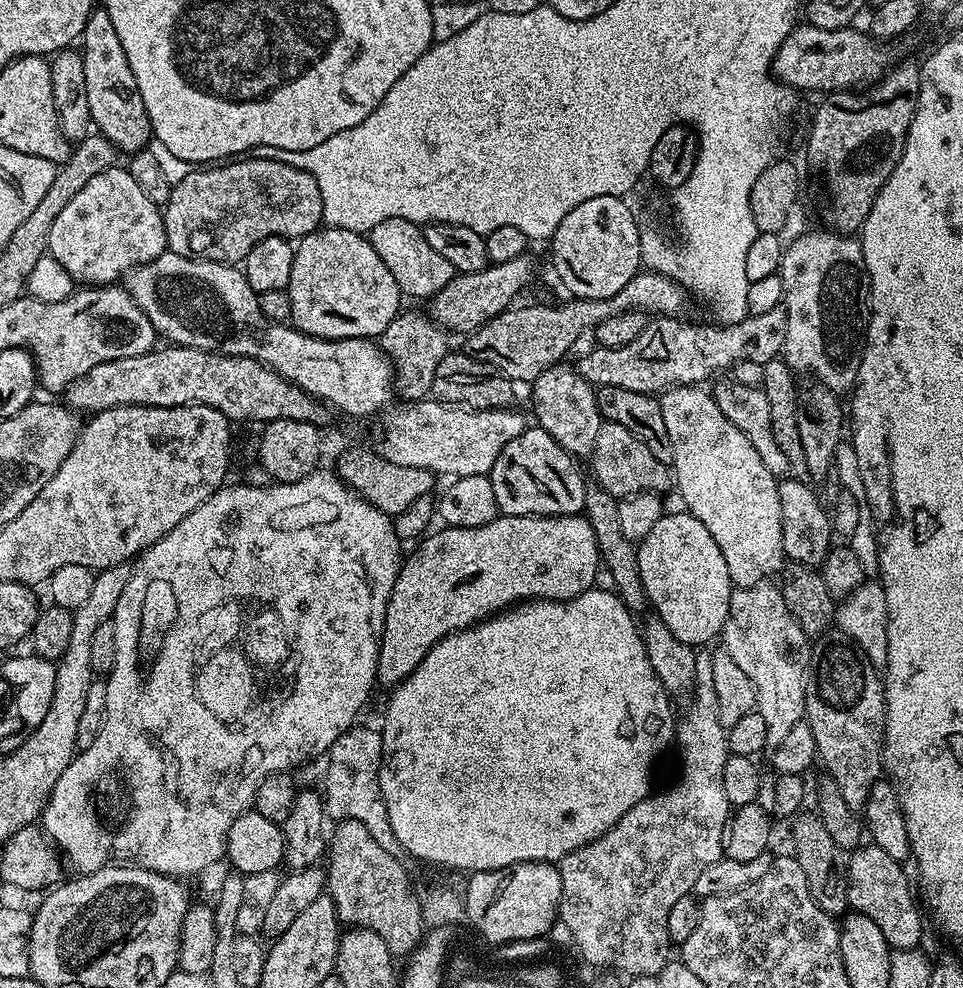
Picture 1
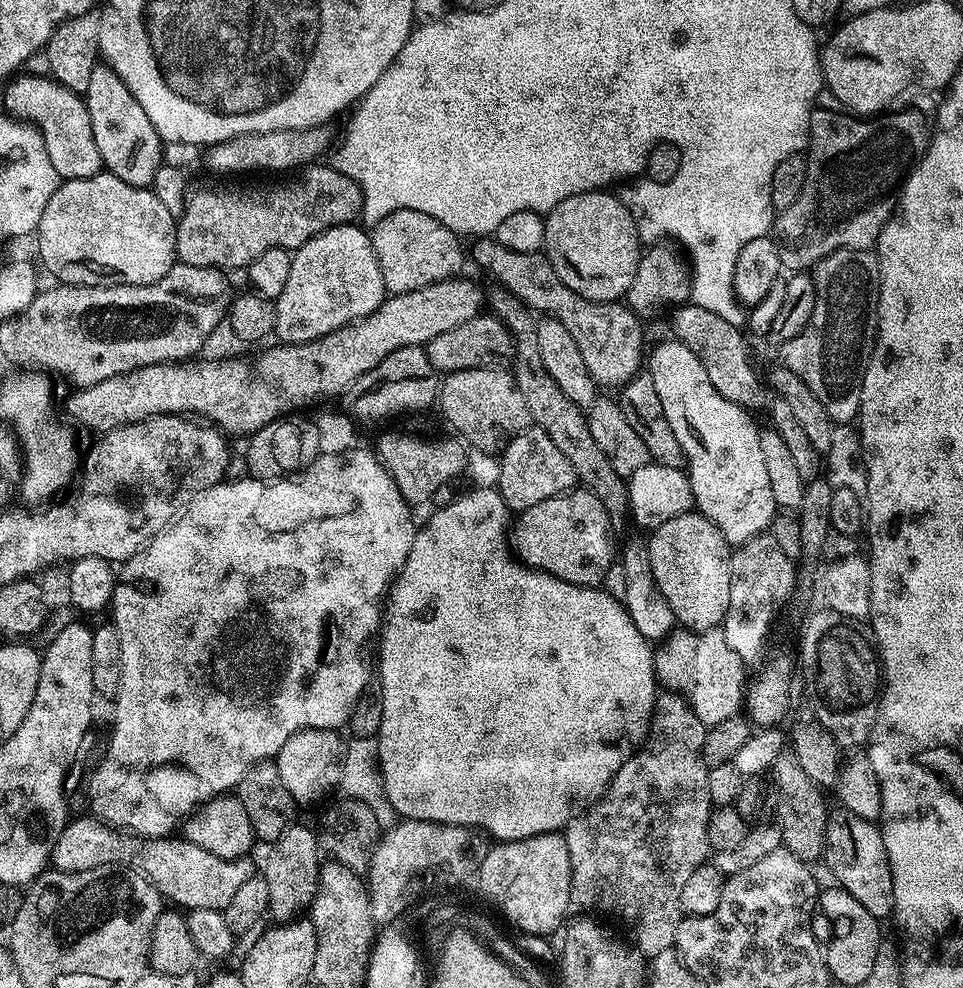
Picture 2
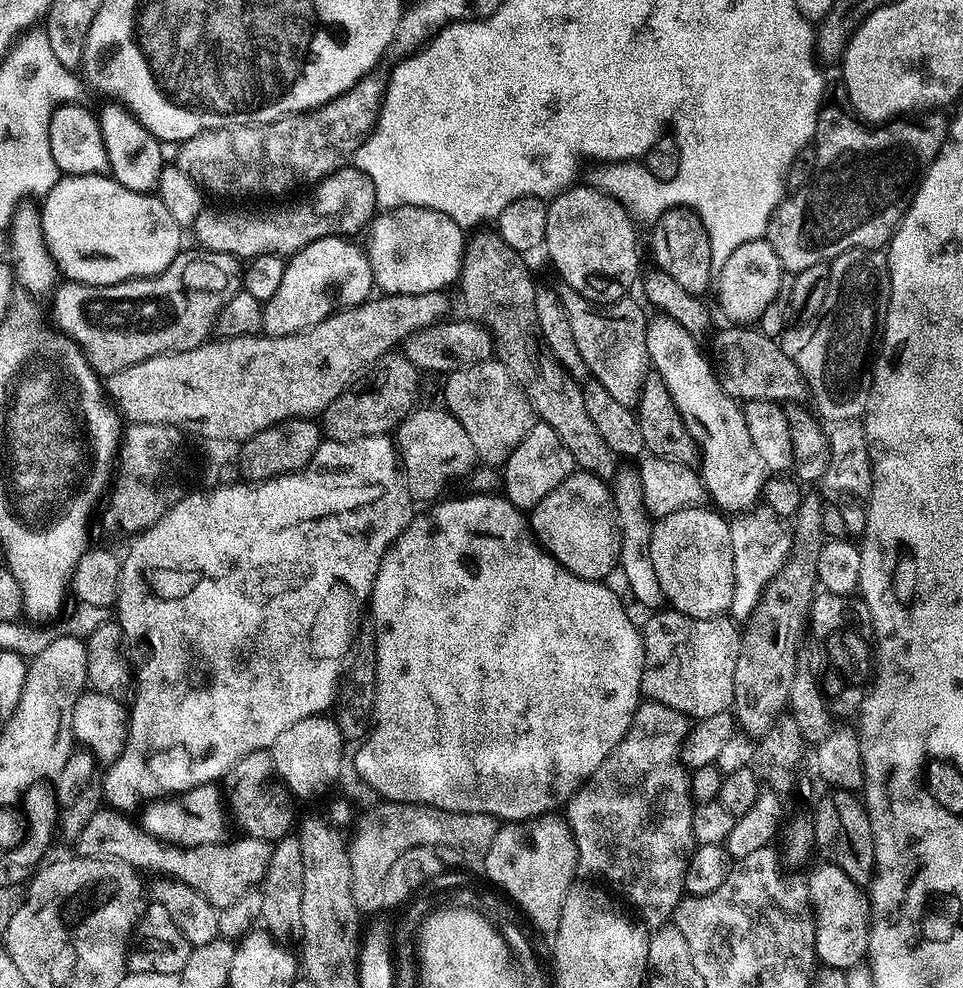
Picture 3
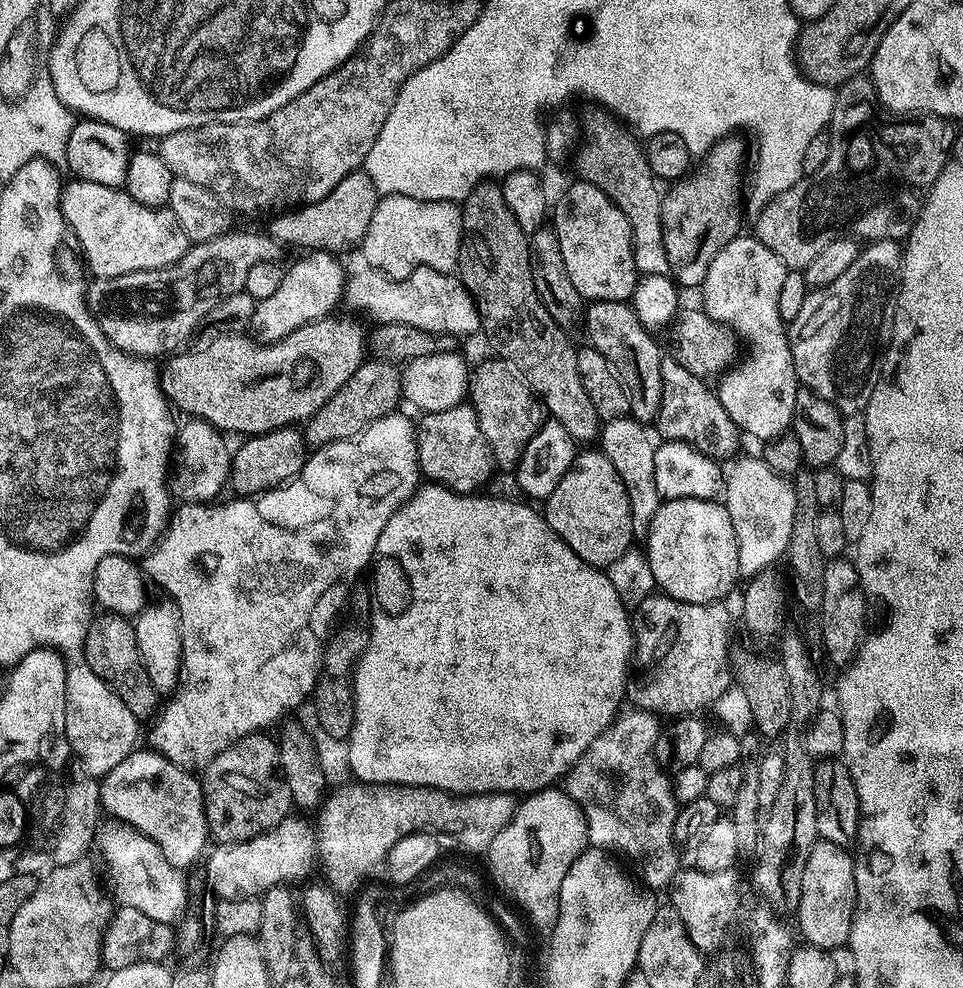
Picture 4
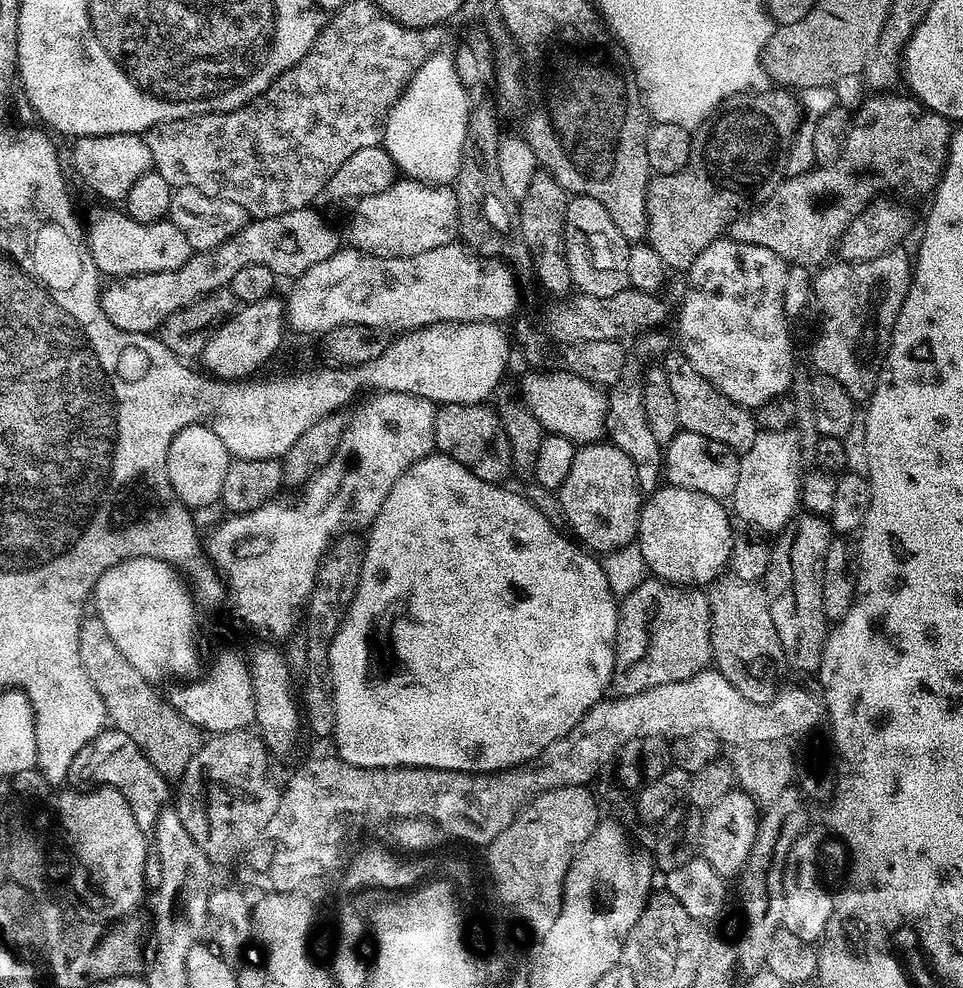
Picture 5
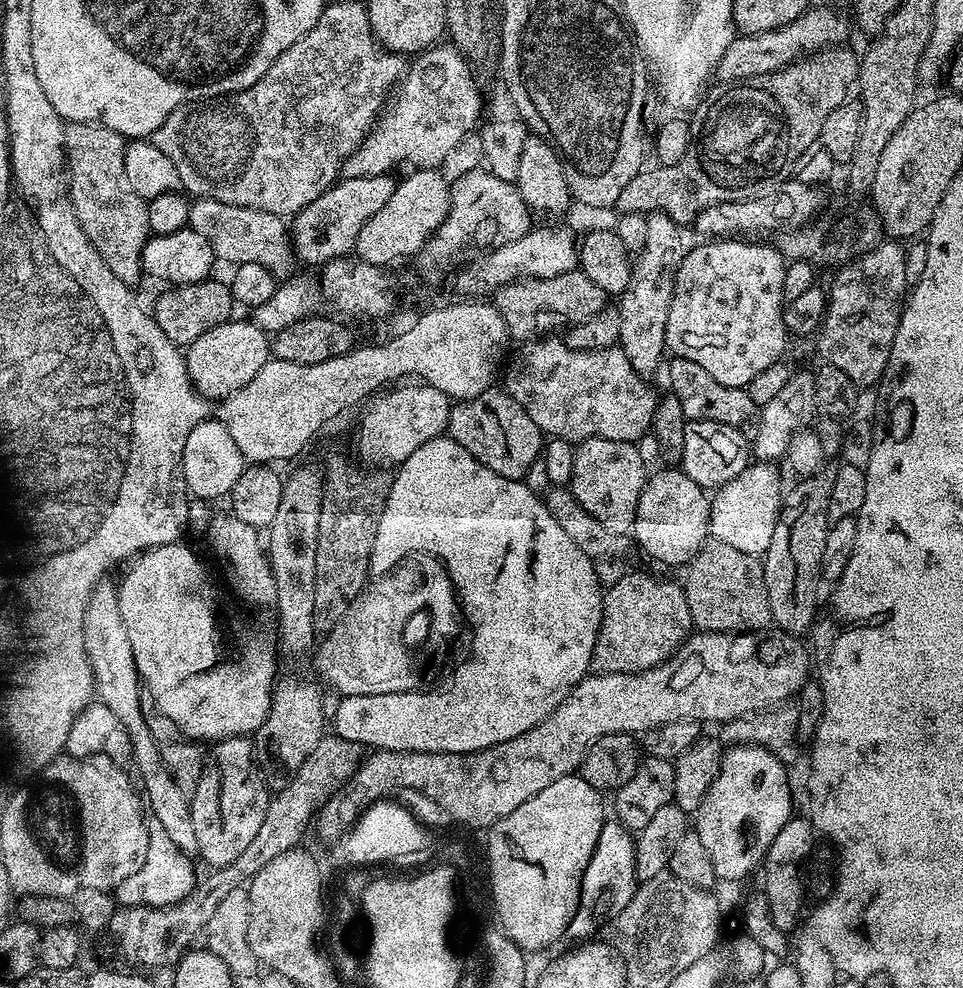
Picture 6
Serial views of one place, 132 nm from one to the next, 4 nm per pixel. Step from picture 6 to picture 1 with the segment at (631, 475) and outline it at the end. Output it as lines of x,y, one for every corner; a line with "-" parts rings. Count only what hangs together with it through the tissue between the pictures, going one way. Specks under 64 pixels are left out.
500,514
497,515
496,519
477,528
444,526
441,529
441,532
434,533
435,531
433,531
431,534
425,535
413,547
417,548
409,556
407,553
403,557
400,573
394,582
394,590
390,594
390,602
386,606
386,622
382,630
380,649
378,650
376,679
381,685
383,683
388,684
387,686
401,684
420,665
422,658
426,658
428,651
442,638
446,638
452,632
460,632
463,628
470,628
474,624
479,624
481,620
486,620
489,616
502,612
509,606
515,606
530,600
572,600
576,596
581,596
594,587
596,575
602,567
600,551
598,550
598,538
594,534
594,526
583,514
578,516
505,516

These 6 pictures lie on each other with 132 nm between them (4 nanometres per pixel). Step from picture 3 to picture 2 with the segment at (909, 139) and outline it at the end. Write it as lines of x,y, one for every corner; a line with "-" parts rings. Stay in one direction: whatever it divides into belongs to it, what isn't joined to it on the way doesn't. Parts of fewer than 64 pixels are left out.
817,106
812,109
806,145
808,173
802,194
798,194
794,203
786,206
774,220
774,239
780,248
780,263
785,269
792,268
788,270
811,269
822,257
839,248
871,249
896,207
898,189
903,185
904,177
928,147
930,124
924,121
920,112
888,110
863,117
832,108

